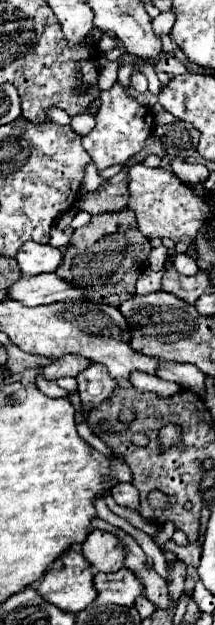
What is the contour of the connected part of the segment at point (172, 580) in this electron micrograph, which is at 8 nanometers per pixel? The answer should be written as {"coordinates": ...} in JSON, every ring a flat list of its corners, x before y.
{"coordinates":[[177,561,169,567,169,575,167,575,167,587,169,587,169,597,173,599,173,605,177,605,179,597,185,593,183,591,183,581,185,581,185,569,187,565,183,561]]}

